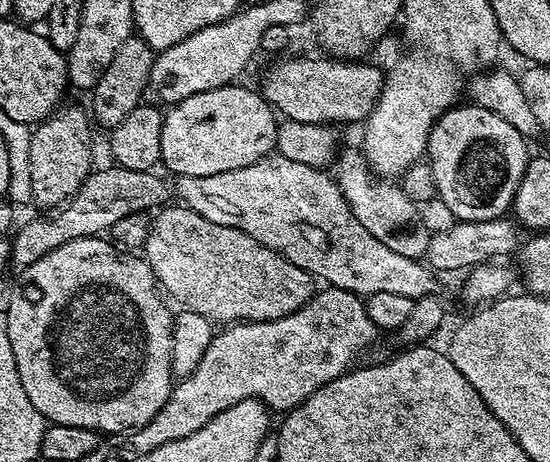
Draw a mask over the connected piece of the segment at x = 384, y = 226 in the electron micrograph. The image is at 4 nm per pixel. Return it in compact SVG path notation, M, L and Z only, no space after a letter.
M359 148L348 149L345 153L343 150L339 154L334 165L334 176L358 223L362 223L362 227L366 227L366 231L370 231L378 243L386 243L390 251L398 251L398 255L413 259L423 258L427 254L432 233L423 223L421 206L415 205L397 184L386 179L376 179L364 162L364 154Z

